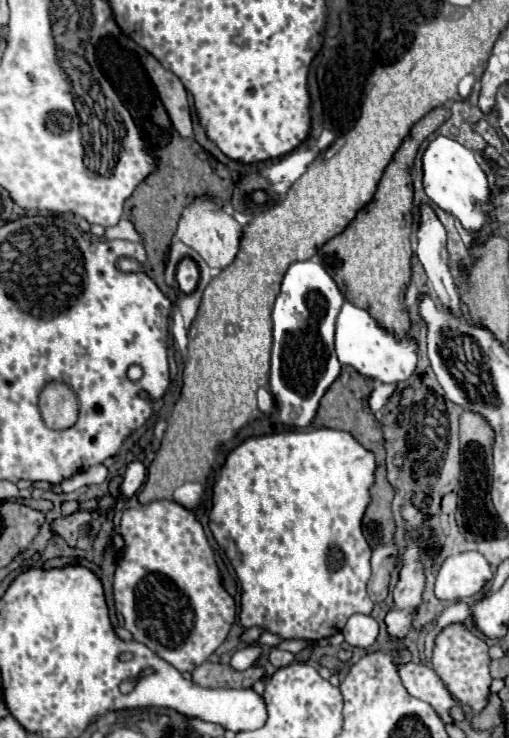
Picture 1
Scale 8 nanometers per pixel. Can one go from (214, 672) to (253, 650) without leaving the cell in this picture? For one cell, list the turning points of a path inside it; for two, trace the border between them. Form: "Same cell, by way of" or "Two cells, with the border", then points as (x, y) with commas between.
Two cells, with the border (227, 662), (230, 664), (230, 667), (234, 669), (234, 671), (245, 671), (246, 669), (249, 669), (251, 666), (255, 665)

